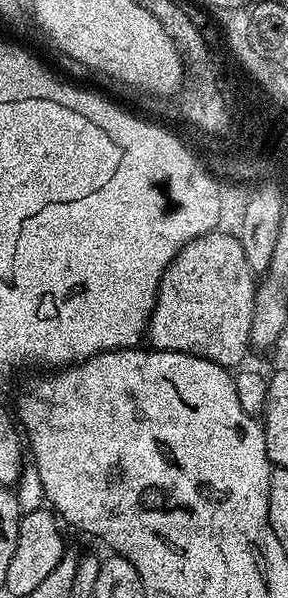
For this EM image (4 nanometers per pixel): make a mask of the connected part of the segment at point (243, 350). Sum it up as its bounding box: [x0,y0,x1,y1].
[147,230,258,370]

